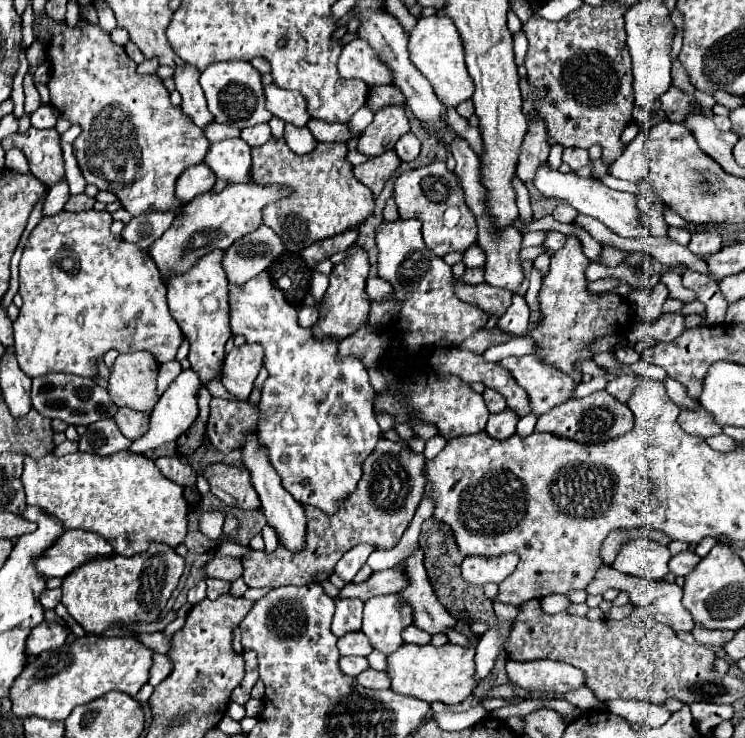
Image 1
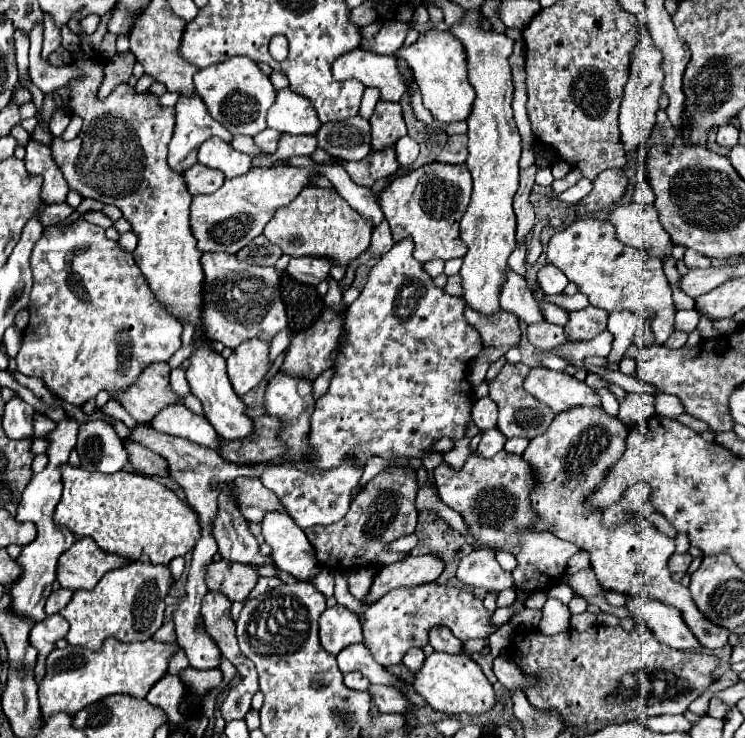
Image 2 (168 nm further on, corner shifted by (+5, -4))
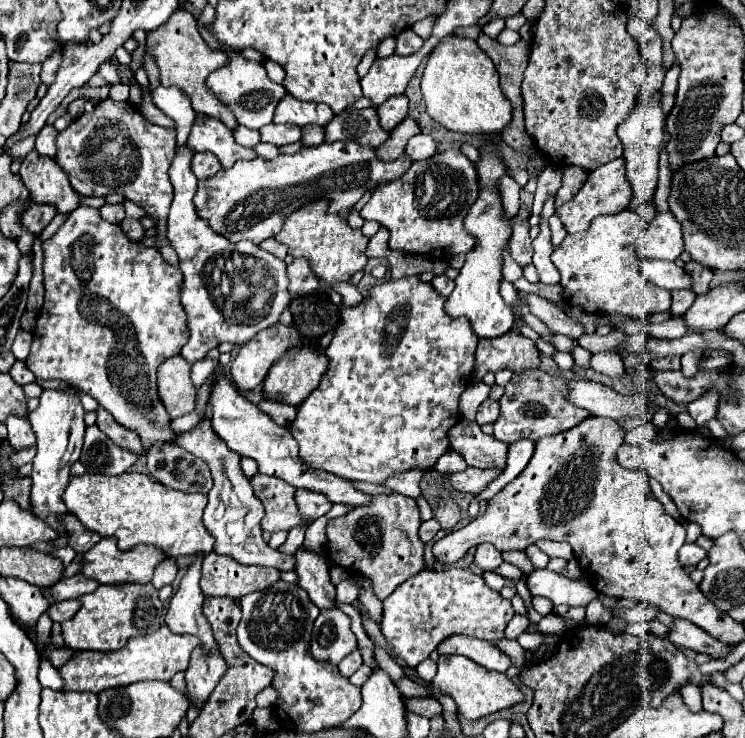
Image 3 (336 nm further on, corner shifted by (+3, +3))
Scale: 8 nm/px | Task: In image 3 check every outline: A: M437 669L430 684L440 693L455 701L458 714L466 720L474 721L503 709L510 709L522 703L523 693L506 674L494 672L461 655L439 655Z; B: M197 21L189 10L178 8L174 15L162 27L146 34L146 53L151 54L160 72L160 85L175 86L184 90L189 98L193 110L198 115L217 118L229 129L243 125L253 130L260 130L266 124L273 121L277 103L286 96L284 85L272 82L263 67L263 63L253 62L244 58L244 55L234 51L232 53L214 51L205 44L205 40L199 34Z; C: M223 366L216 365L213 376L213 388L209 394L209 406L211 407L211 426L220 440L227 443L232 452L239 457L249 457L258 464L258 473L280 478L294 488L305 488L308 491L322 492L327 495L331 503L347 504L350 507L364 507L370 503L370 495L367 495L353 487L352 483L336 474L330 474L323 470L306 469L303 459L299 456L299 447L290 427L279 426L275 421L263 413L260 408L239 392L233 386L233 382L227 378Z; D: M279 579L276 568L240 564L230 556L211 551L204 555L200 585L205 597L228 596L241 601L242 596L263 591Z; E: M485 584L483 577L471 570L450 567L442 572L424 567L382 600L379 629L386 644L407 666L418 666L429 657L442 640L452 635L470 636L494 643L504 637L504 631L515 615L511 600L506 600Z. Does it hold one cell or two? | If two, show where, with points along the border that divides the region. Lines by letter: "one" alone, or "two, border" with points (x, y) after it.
A: one
B: two, border (229, 53), (227, 61), (215, 69), (204, 83), (230, 110), (238, 124)
C: one
D: one
E: one

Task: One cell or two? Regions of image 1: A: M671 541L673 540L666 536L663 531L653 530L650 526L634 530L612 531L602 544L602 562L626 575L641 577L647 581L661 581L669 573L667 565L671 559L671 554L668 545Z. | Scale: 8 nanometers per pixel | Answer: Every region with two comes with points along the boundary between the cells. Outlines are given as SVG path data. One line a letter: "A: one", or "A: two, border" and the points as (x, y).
A: two, border (667, 546), (652, 541), (649, 538), (637, 538), (626, 543), (621, 548), (612, 565)

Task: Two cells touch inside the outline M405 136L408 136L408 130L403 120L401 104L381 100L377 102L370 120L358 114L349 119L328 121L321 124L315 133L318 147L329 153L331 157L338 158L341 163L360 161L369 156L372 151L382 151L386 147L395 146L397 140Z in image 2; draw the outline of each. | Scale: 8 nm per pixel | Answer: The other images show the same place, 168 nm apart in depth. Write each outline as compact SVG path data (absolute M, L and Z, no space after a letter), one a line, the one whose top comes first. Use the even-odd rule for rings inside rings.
M377 102L373 116L370 118L372 151L382 151L395 146L397 140L408 136L403 120L402 107L398 102Z
M359 114L321 124L315 137L318 147L341 163L360 161L372 153L370 120Z

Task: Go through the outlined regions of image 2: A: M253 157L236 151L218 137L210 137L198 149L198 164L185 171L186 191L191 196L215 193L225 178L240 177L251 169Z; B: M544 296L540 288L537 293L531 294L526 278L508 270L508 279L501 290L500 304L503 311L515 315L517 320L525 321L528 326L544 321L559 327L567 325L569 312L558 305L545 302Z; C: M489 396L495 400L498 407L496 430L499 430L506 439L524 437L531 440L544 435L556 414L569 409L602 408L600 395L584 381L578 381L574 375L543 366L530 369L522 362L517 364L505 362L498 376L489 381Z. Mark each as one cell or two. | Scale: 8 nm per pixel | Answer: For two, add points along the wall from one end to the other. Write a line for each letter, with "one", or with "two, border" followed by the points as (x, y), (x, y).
A: two, border (198, 164), (202, 163), (216, 168), (226, 177)
B: two, border (534, 294), (533, 298), (539, 305), (545, 320)
C: two, border (530, 369), (524, 378), (522, 387), (556, 413)

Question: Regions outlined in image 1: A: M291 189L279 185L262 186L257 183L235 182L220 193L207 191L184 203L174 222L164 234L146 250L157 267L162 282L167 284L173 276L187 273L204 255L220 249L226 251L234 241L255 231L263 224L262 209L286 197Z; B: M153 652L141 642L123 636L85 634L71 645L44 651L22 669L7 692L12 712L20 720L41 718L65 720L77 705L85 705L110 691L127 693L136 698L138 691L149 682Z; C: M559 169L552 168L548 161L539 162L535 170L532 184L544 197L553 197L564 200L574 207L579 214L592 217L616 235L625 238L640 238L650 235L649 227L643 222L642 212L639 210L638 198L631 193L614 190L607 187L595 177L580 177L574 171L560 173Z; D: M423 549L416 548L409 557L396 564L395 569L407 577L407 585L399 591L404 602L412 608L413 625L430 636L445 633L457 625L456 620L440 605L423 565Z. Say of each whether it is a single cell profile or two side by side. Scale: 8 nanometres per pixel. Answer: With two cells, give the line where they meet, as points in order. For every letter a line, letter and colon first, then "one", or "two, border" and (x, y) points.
A: one
B: one
C: one
D: one

